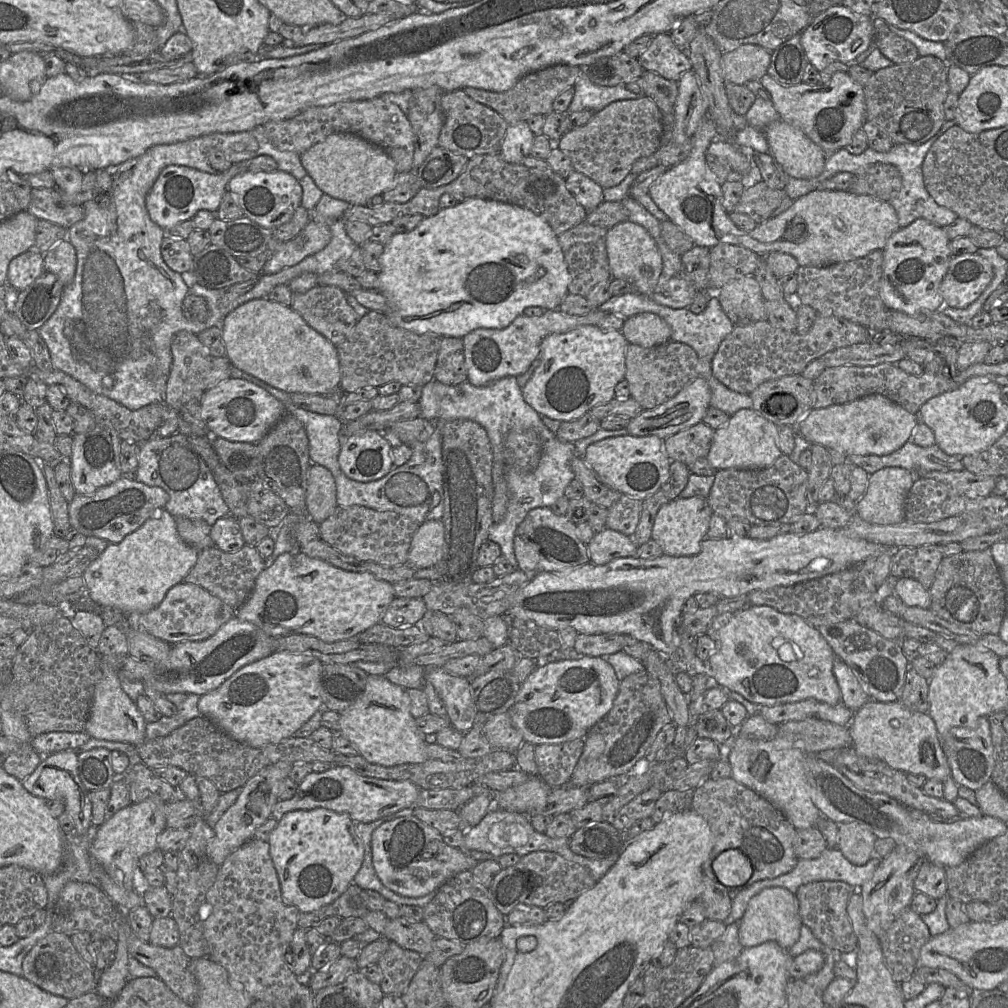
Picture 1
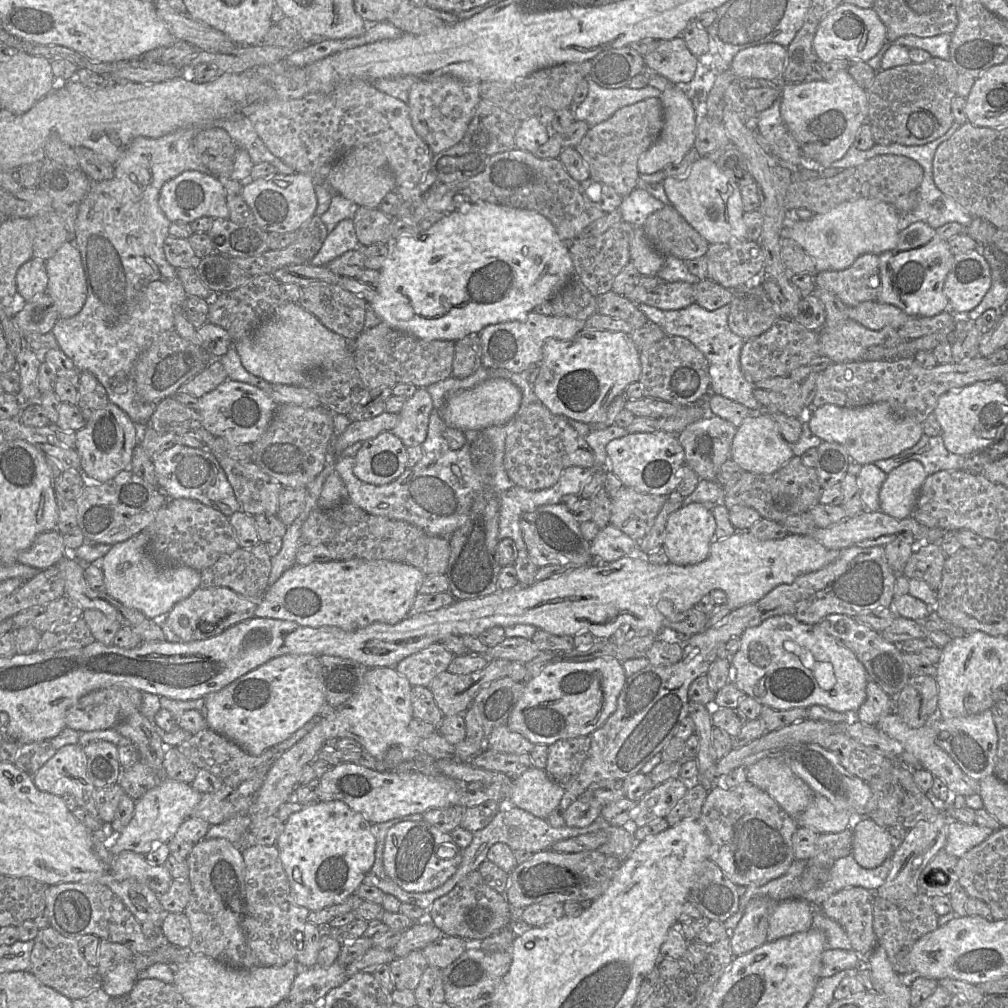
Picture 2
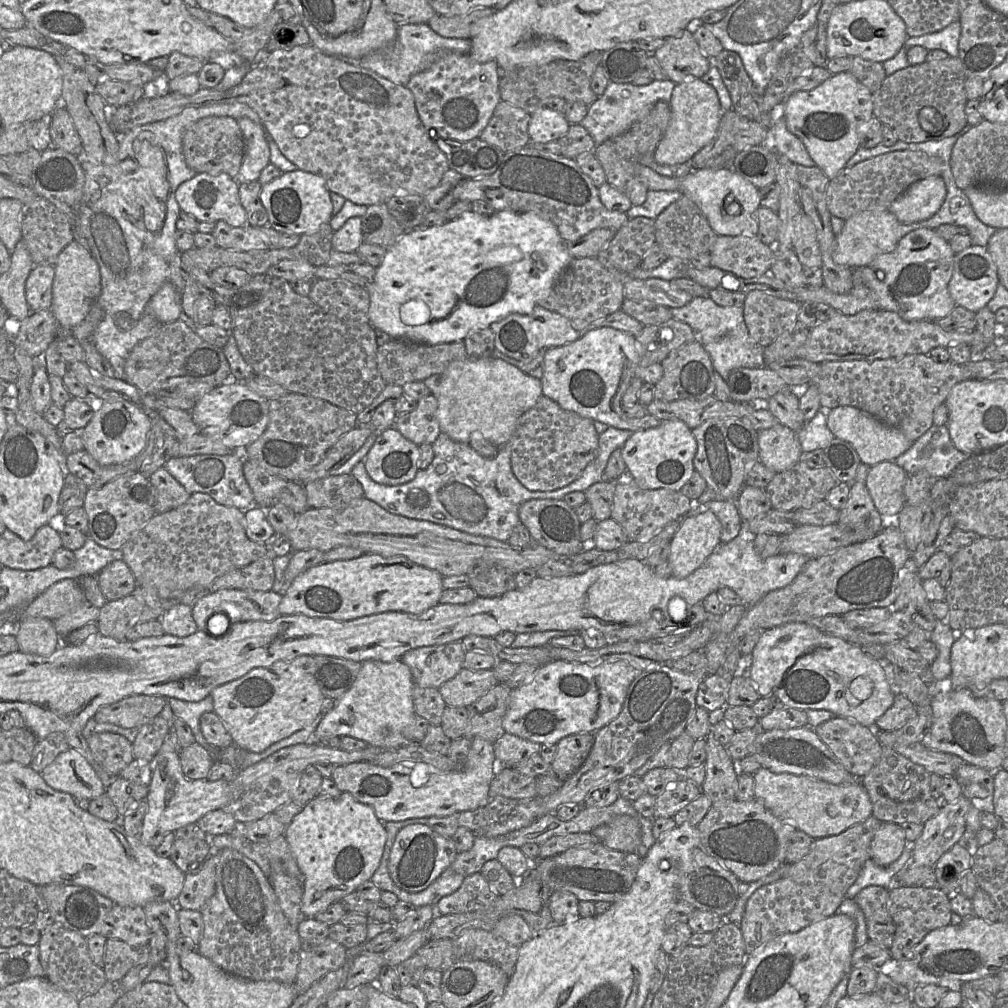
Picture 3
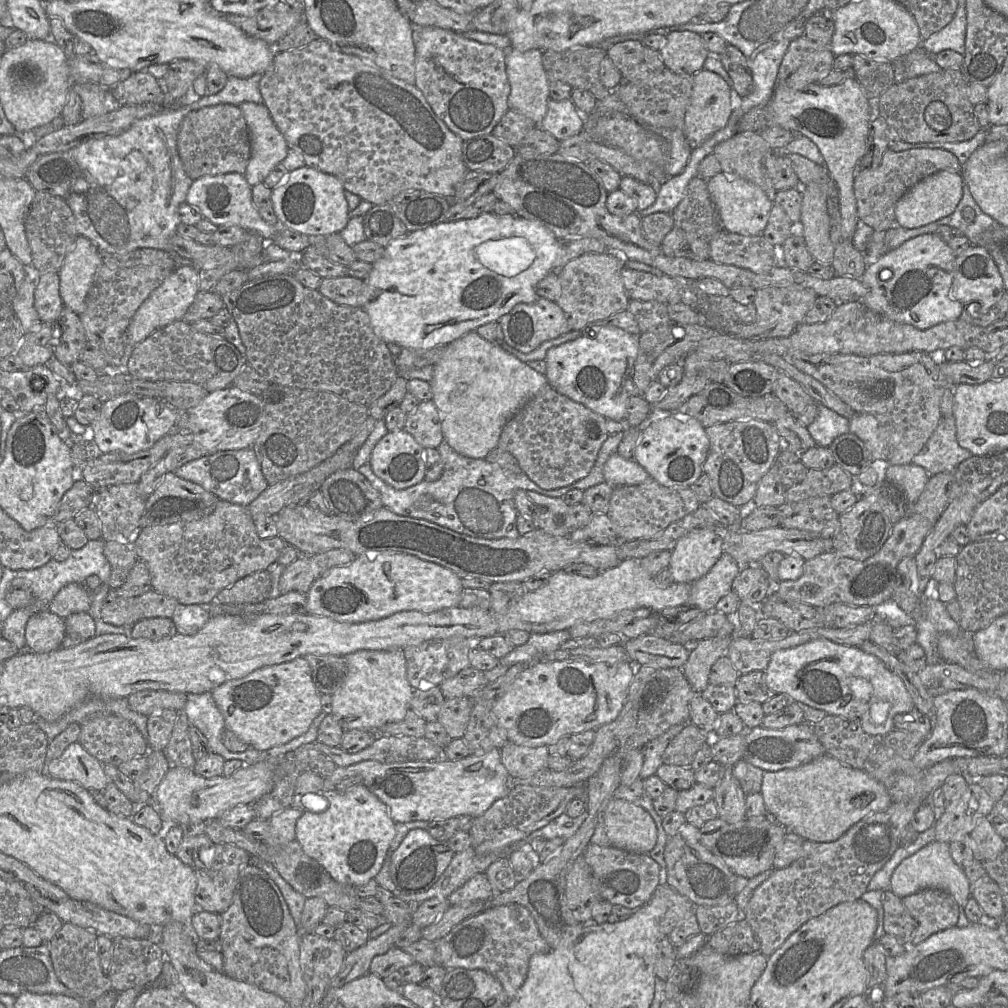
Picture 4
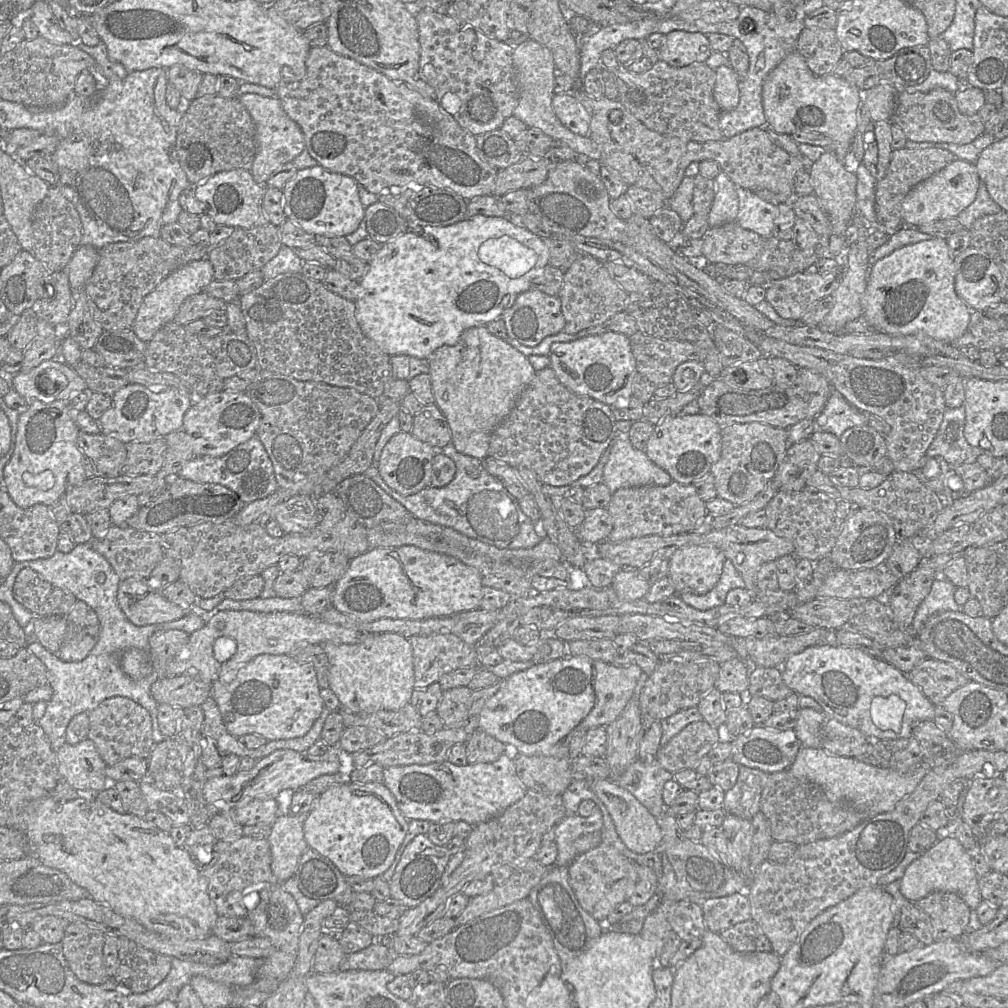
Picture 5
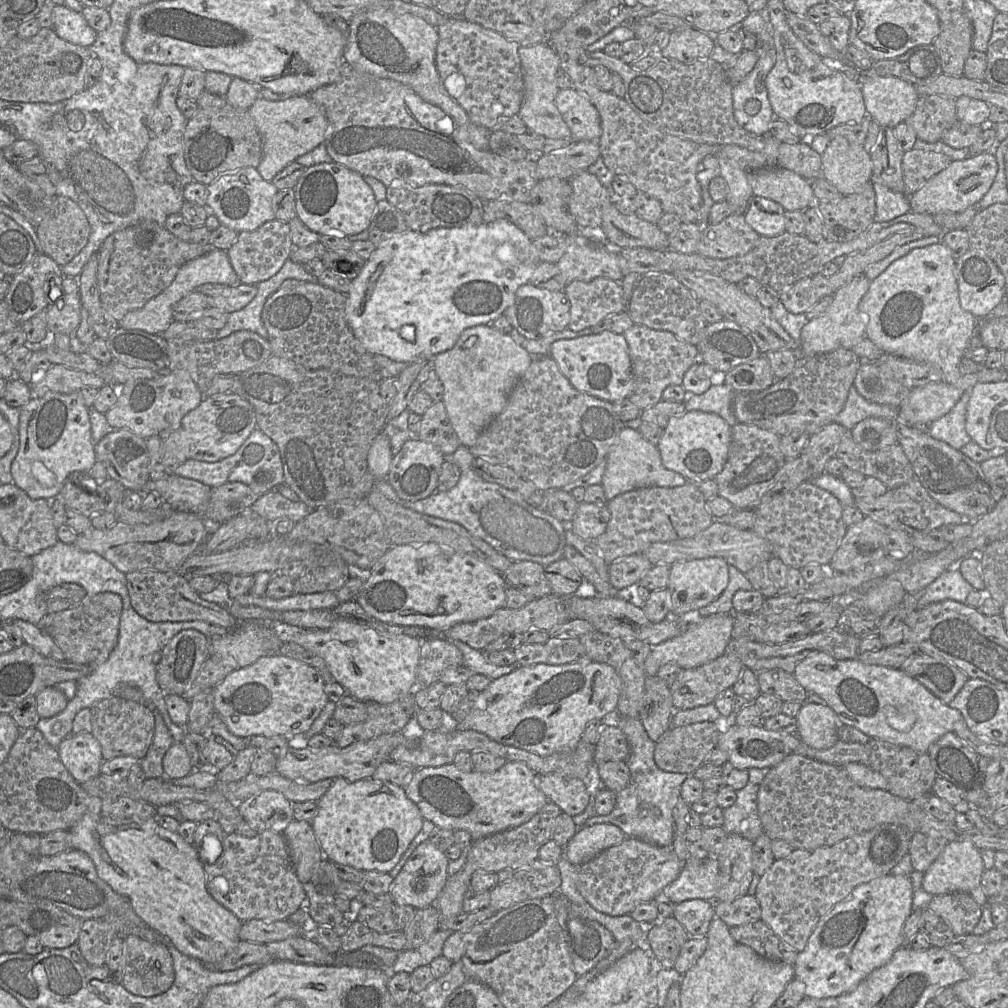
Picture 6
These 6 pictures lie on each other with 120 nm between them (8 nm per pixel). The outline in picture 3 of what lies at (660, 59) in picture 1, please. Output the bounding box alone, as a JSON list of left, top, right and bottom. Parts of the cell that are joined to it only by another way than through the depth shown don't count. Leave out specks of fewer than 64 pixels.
[653,28,710,84]

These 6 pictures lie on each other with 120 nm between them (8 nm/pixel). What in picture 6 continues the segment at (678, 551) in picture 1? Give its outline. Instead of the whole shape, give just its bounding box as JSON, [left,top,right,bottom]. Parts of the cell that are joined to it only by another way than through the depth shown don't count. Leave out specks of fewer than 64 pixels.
[668,557,729,616]

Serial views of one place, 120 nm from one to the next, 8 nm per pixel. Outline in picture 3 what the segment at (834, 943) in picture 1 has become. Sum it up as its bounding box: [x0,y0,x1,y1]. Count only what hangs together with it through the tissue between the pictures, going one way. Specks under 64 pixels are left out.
[853,885,896,949]

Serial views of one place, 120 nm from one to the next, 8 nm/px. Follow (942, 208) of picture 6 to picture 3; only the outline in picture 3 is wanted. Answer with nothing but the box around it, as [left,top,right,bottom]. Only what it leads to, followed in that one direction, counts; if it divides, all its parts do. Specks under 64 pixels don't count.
[889,175,947,224]

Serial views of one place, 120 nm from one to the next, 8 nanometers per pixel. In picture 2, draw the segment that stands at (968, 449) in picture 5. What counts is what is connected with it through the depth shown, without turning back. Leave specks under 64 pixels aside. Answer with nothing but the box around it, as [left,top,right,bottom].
[874,434,971,476]

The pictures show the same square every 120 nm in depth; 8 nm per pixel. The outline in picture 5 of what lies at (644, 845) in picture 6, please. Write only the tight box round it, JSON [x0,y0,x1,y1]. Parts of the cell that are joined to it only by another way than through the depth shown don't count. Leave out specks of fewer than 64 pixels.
[568,844,639,923]

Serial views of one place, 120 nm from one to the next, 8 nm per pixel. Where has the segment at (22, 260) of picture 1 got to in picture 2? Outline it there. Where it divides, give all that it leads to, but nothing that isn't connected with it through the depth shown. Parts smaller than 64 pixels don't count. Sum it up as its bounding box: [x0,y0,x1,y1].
[17,257,48,302]

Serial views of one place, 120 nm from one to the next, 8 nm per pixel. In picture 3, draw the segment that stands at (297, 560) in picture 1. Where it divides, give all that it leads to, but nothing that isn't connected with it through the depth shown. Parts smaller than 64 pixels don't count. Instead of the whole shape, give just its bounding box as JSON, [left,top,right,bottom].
[278,553,444,621]

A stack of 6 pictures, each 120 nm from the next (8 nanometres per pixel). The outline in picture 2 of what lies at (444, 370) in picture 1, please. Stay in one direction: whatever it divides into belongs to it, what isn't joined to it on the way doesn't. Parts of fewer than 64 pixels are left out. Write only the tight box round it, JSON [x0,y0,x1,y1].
[452,334,482,379]

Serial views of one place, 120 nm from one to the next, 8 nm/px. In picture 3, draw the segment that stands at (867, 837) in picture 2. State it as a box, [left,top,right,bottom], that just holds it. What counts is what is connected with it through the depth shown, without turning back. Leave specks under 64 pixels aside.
[870,822,906,866]

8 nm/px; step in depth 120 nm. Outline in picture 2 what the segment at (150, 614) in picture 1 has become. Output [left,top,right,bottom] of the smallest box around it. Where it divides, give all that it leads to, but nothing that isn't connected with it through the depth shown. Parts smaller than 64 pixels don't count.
[163,587,262,643]

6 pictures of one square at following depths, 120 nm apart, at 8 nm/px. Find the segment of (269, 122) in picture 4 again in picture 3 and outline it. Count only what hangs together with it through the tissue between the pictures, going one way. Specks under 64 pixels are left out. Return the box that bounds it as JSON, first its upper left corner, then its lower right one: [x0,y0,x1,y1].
[236,117,270,184]

